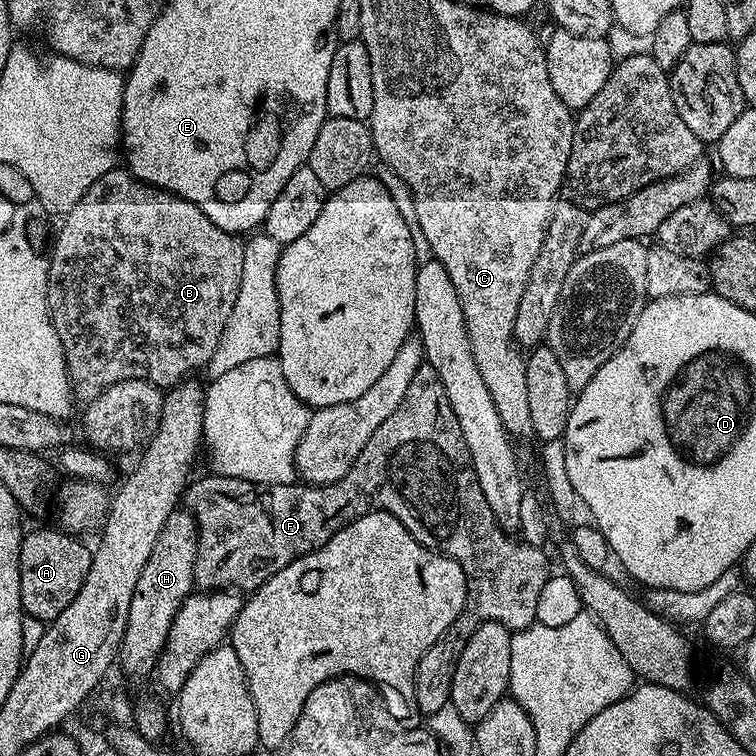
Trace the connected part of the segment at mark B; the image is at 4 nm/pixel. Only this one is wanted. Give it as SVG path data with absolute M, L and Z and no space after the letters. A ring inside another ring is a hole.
M117 166L102 174L102 178L98 178L98 182L94 182L94 186L90 186L82 198L78 198L78 206L67 212L59 224L56 241L52 244L52 256L47 257L48 313L62 342L68 378L72 381L72 395L77 401L87 402L98 398L107 385L123 380L148 380L157 388L167 390L196 374L199 368L200 371L207 369L210 358L214 358L214 350L218 350L218 338L222 338L226 318L230 318L230 310L234 310L234 298L238 298L238 286L242 282L244 240L237 233L214 226L214 222L202 214L200 205L183 200L172 192L164 192L152 184L143 184L124 166Z

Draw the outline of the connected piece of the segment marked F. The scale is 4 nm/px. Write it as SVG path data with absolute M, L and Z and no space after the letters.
M427 362L418 370L418 374L414 374L406 390L406 398L402 398L398 410L394 410L394 414L390 414L390 418L386 418L386 422L382 422L374 434L370 434L370 442L362 446L362 454L358 454L350 470L346 470L338 482L315 486L307 482L255 484L219 474L207 475L201 480L193 479L182 497L183 503L196 517L200 531L194 566L197 589L239 590L251 594L271 576L278 574L278 570L322 547L331 536L338 534L338 530L368 512L389 512L398 518L398 522L402 522L402 526L406 526L406 530L410 530L412 537L422 546L442 552L460 563L466 574L466 602L452 627L445 630L444 636L438 638L438 642L434 642L426 654L422 654L416 667L414 694L425 717L449 704L456 663L470 634L474 634L480 624L493 620L512 632L520 632L536 623L538 594L542 594L542 586L546 586L550 575L547 551L515 539L512 541L509 533L495 520L478 484L470 451L458 426L458 419L450 408L442 378Z

